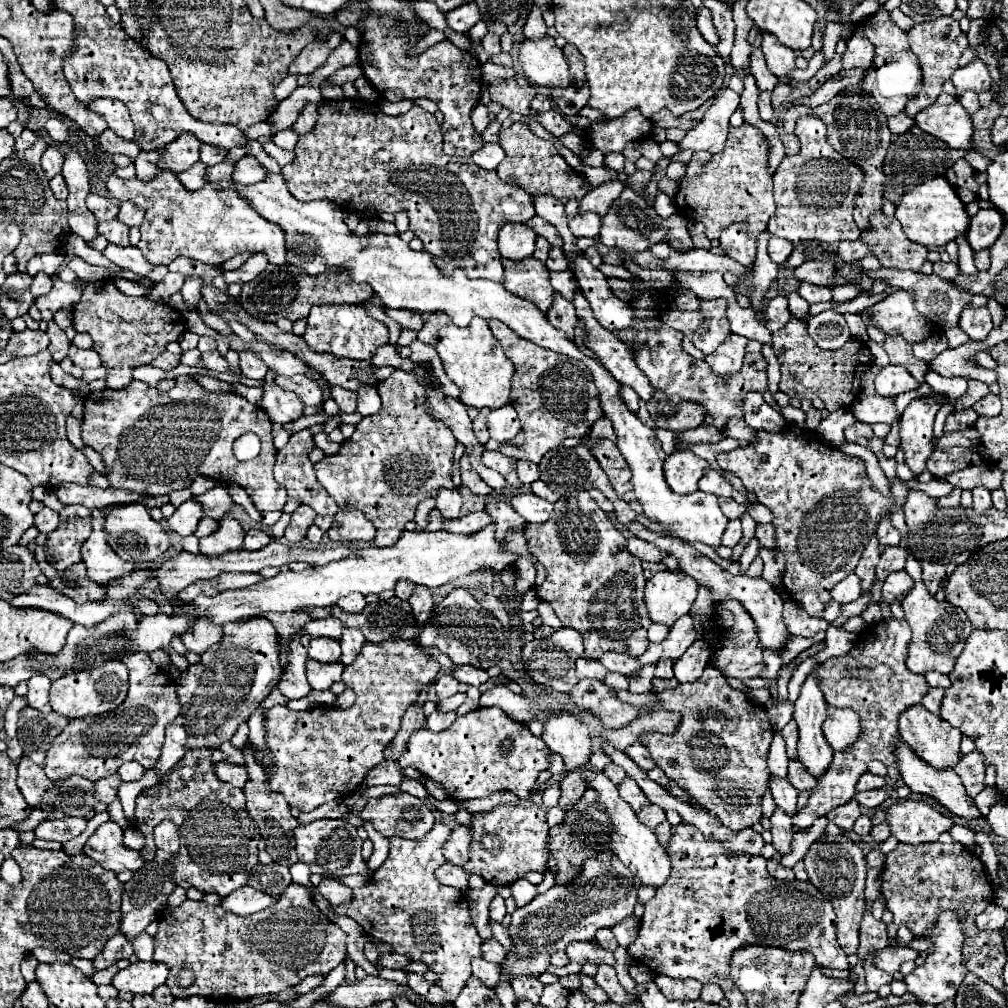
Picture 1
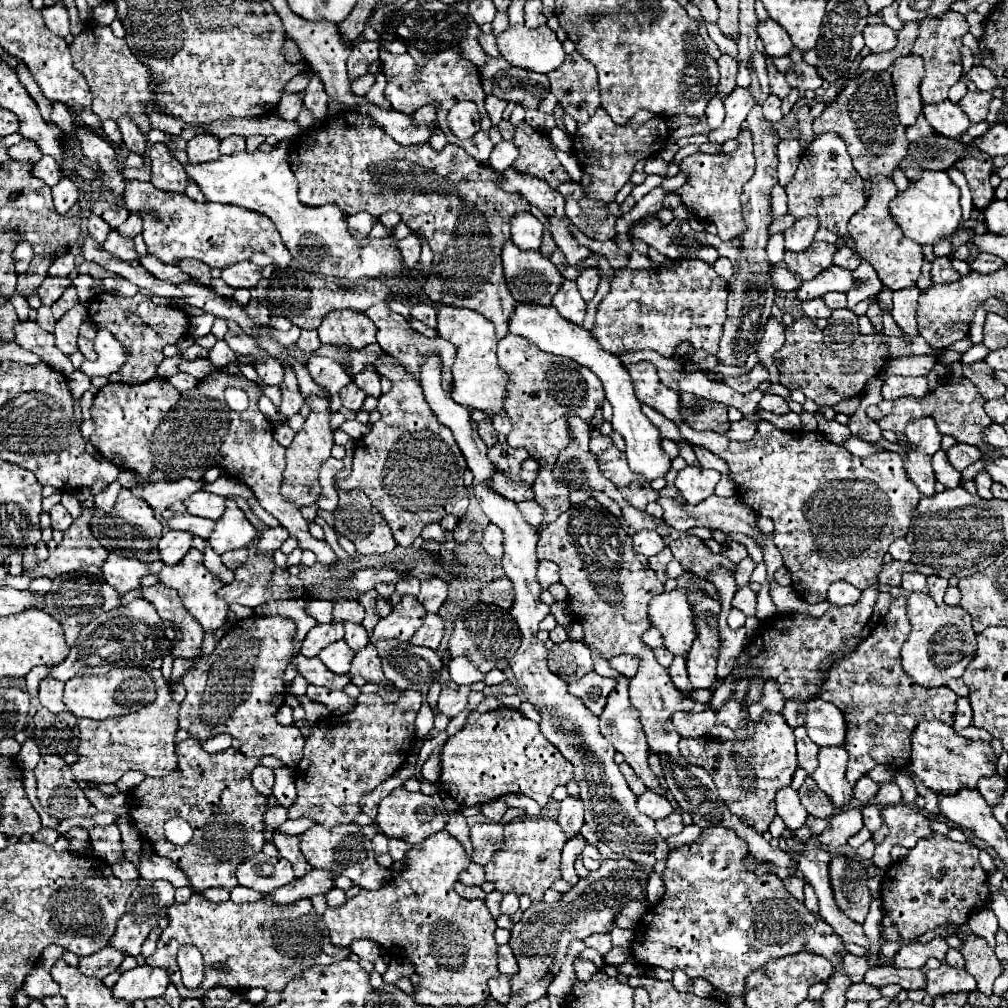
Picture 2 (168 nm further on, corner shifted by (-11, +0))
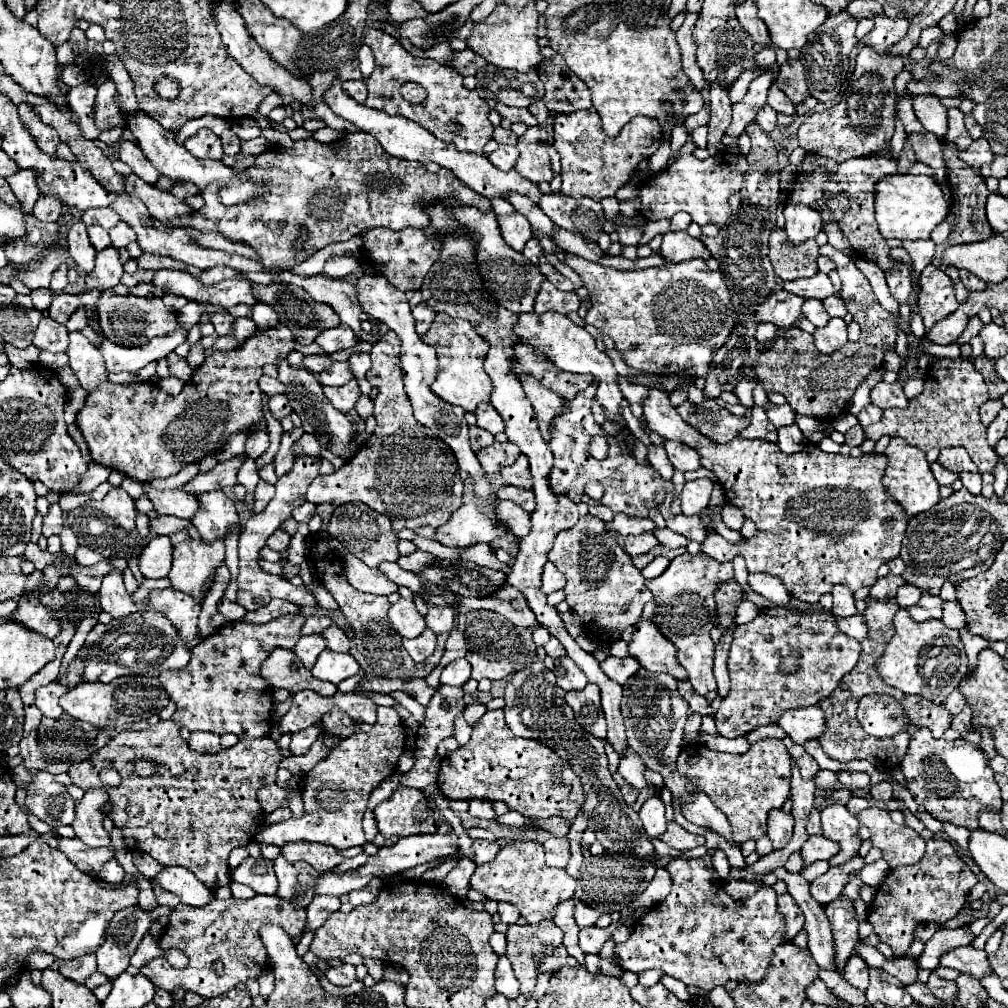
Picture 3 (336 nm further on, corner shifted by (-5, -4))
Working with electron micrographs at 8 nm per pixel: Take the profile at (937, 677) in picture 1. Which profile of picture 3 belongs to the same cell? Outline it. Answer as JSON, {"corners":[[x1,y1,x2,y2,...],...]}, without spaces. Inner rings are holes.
{"corners":[[959,690,951,692,949,700,945,702,945,708,949,710,949,714,951,714,951,716,957,716,957,714,959,714,959,710,961,710,963,706,965,706,965,698,963,698,963,694,961,694]]}

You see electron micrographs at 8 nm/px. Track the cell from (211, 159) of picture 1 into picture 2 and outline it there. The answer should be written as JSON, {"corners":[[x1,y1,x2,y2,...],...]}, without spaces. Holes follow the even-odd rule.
{"corners":[[229,136,221,140,221,154,235,154,235,152,243,152,245,150,245,138,243,136]]}

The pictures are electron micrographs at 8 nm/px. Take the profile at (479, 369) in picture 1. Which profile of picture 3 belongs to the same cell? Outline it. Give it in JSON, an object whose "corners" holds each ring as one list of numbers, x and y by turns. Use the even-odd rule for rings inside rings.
{"corners":[[437,314,427,334,421,336,425,344,433,346,439,360,439,372,435,376,435,382,431,384,431,392,437,394,441,400,461,406,465,412,475,412,479,402,489,402,489,396,493,392,493,382,483,370,485,354,489,352,487,342,477,336,477,332,463,320,451,320,447,314]]}

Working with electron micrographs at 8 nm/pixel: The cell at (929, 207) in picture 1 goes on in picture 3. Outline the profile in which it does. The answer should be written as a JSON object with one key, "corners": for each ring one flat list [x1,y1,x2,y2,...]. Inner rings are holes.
{"corners":[[893,174,885,176,875,186,875,218,879,232,885,238,899,240,919,240,929,238,931,230,949,216,949,204,943,190,931,176,911,176]]}

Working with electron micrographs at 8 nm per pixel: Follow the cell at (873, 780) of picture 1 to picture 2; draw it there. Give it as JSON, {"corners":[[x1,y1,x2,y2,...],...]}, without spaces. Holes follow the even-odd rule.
{"corners":[[863,776,863,778,857,782,857,786,853,788,853,796,855,796,857,800,861,800,861,802,871,802,871,800,877,796,879,788,881,788,879,782,871,780,869,776]]}

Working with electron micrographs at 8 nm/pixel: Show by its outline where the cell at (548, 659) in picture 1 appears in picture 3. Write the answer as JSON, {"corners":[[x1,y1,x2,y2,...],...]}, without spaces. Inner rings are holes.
{"corners":[[569,656,555,660,555,676,557,686,561,686,565,692,583,690,587,686,587,678,583,676,583,672,579,672,579,666]]}

